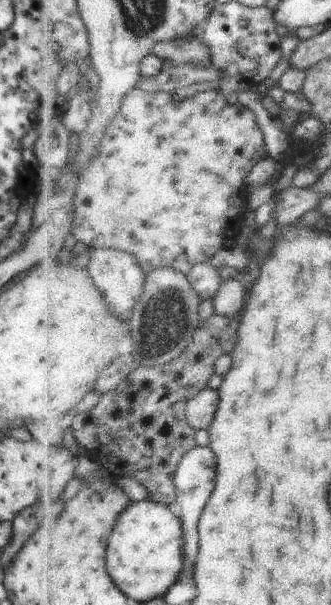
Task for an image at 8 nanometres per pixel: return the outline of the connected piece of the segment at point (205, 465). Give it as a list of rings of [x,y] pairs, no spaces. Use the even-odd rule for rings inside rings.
[[[210,447],[194,448],[190,451],[185,459],[182,460],[181,467],[178,469],[178,474],[176,477],[177,483],[177,502],[182,508],[183,524],[185,526],[186,532],[186,568],[182,572],[182,582],[190,582],[192,578],[195,578],[196,566],[199,560],[200,554],[200,524],[202,517],[205,515],[206,507],[209,506],[210,498],[214,496],[216,492],[216,487],[218,486],[219,477],[219,458],[217,452]]]

